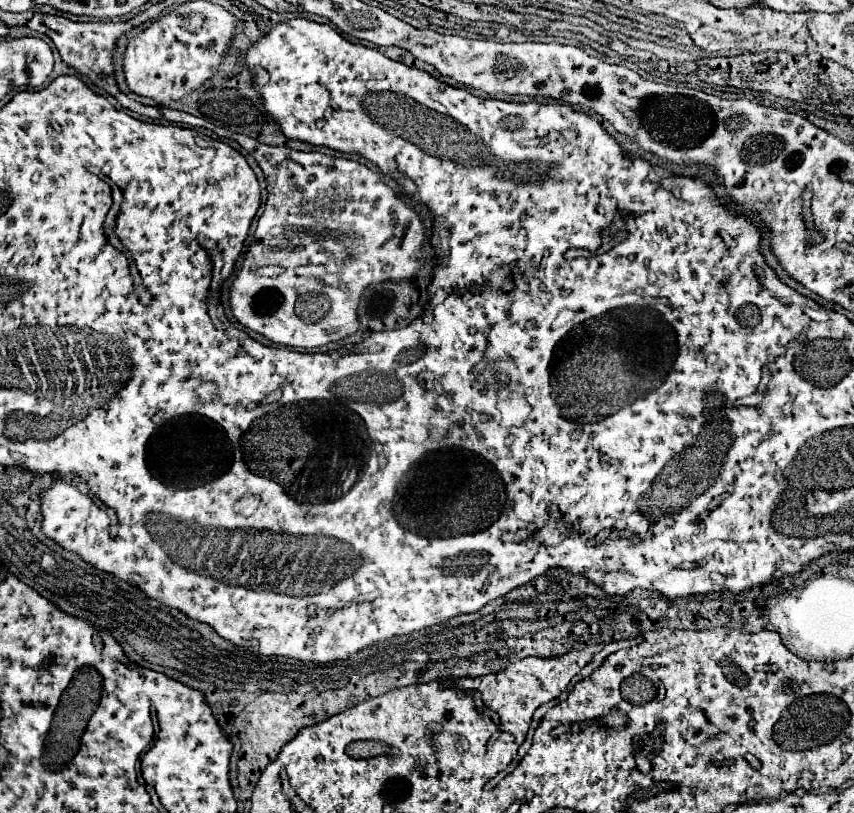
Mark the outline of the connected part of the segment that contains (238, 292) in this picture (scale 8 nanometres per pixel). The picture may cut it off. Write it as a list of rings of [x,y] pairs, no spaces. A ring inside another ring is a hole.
[[[171,110],[171,122],[207,128],[217,136],[237,140],[257,160],[265,176],[273,180],[277,194],[269,194],[253,242],[229,290],[231,312],[245,328],[259,332],[275,344],[297,348],[325,346],[357,330],[357,302],[365,286],[377,280],[414,279],[421,258],[423,224],[381,182],[379,174],[365,164],[321,152],[265,146],[181,110]],[[331,276],[335,276],[333,282]],[[305,296],[309,296],[309,306],[299,302]]]

